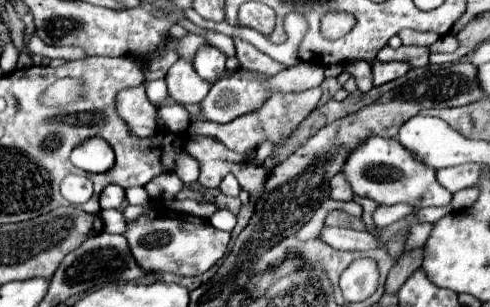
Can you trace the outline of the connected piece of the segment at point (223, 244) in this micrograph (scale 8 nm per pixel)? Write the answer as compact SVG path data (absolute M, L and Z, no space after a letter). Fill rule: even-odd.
M153 207L139 219L127 223L125 239L129 243L133 259L143 271L175 273L183 277L201 275L211 269L223 257L229 245L229 233L217 231L209 221L191 215L175 215L171 209L165 207Z

